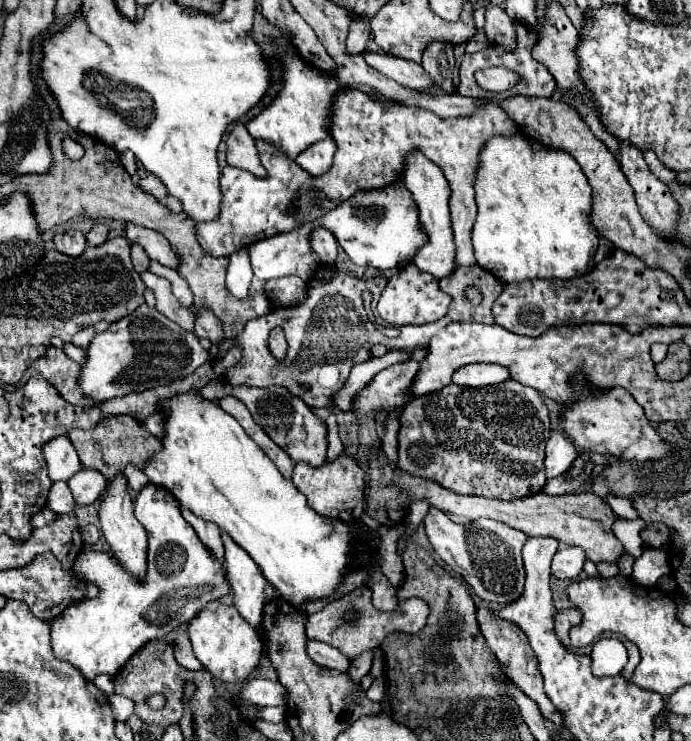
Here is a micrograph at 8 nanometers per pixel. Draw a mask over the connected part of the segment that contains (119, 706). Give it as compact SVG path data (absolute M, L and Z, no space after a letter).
M114 695L110 697L110 705L112 705L112 713L118 721L126 721L128 717L134 715L134 701L122 697L122 695Z

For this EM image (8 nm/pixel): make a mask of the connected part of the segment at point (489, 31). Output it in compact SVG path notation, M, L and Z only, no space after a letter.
M492 3L486 5L486 37L490 43L502 45L506 49L514 49L514 21L506 15L506 11L502 7L496 7Z

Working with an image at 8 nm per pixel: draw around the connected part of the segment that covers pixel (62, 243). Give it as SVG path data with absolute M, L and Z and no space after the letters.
M64 231L64 233L56 233L54 239L54 249L70 255L70 257L80 257L82 251L86 249L86 237L82 231Z

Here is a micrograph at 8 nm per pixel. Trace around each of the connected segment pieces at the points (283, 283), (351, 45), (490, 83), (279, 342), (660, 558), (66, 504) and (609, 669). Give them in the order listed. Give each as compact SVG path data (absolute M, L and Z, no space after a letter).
M282 277L266 283L264 291L270 297L270 301L276 303L274 307L290 307L306 299L306 287L308 283L300 277Z
M352 21L350 25L350 33L348 33L348 39L346 39L346 51L350 55L358 55L366 49L366 41L368 41L368 35L370 35L370 27L364 25L364 21Z
M492 67L478 71L478 77L475 77L478 85L484 87L486 91L504 91L510 89L516 83L516 75L508 69L502 67Z
M272 329L272 331L270 331L270 339L268 339L268 347L270 347L270 351L272 351L272 355L274 355L276 359L284 359L284 355L286 355L284 331Z
M646 547L646 551L642 553L642 557L636 559L636 563L634 563L632 581L638 583L638 585L642 585L642 587L652 587L668 571L672 571L668 553L662 551L662 549Z
M66 481L52 483L50 495L48 495L48 507L58 515L66 515L66 513L74 513L76 511L78 505L74 505L74 497L72 497Z
M612 637L612 639L600 639L594 643L592 647L592 673L596 677L604 677L604 675L618 675L626 661L626 647L620 639Z

